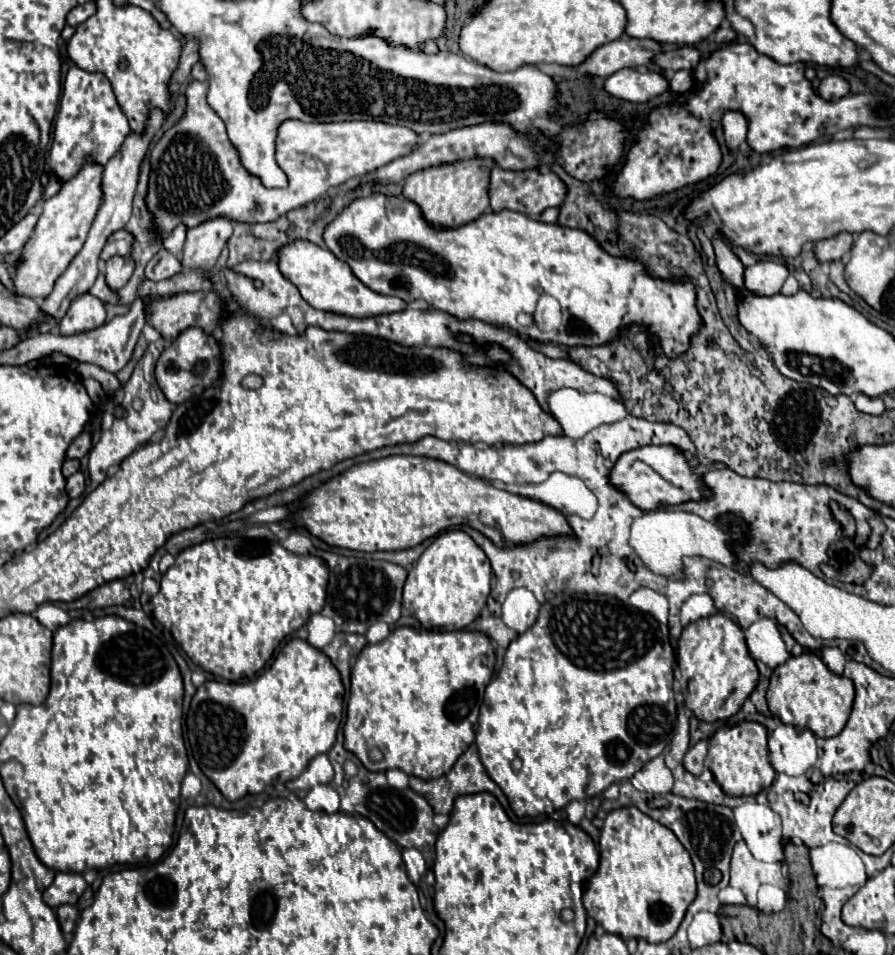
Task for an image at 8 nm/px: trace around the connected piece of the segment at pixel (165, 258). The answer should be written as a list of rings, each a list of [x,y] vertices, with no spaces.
[[[160,248],[160,252],[146,264],[146,278],[154,280],[154,282],[172,278],[172,276],[176,276],[180,272],[182,272],[180,260],[174,254],[170,254],[168,250],[164,250],[164,248]]]

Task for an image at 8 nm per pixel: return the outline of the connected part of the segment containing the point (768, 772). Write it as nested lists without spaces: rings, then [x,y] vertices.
[[[738,722],[734,726],[722,726],[708,740],[708,756],[704,766],[710,768],[716,782],[724,788],[728,796],[756,796],[758,792],[770,788],[774,782],[774,768],[768,758],[766,728],[758,722]]]

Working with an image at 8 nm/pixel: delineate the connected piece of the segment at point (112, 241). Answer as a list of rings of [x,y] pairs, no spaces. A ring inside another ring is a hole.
[[[118,230],[108,238],[100,258],[110,260],[112,256],[130,256],[132,246],[134,246],[134,234],[128,232],[128,230]]]

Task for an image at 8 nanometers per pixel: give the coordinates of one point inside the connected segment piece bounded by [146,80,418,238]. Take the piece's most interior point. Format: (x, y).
(196, 174)

